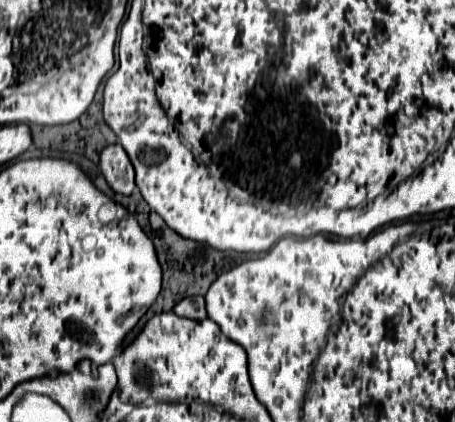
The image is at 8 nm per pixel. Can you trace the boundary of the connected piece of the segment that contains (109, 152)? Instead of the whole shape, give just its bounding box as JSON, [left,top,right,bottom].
[99,143,135,195]

